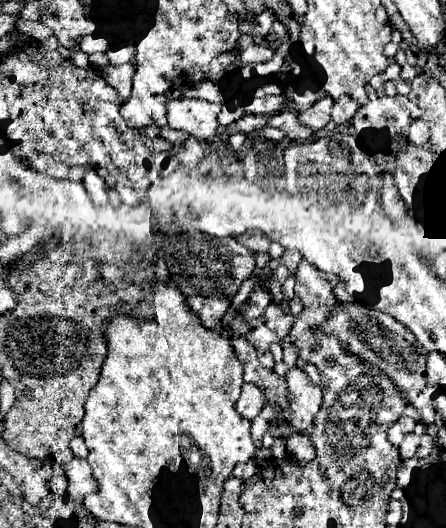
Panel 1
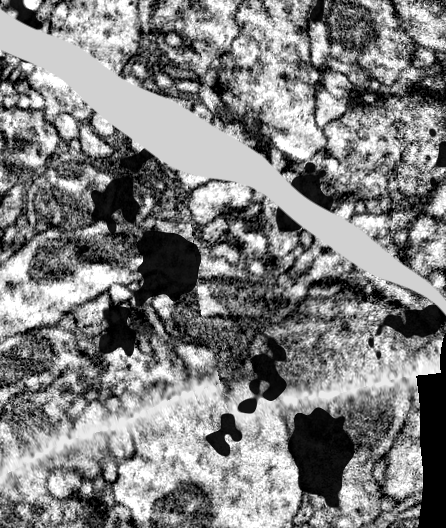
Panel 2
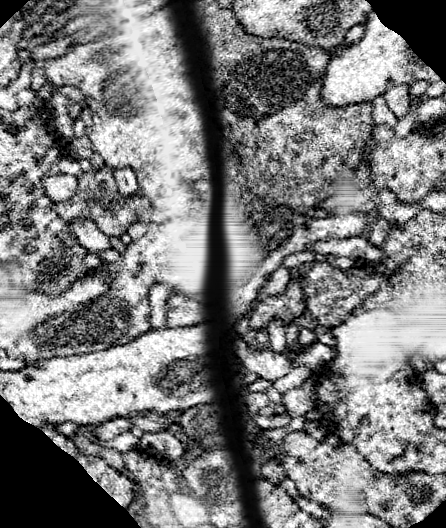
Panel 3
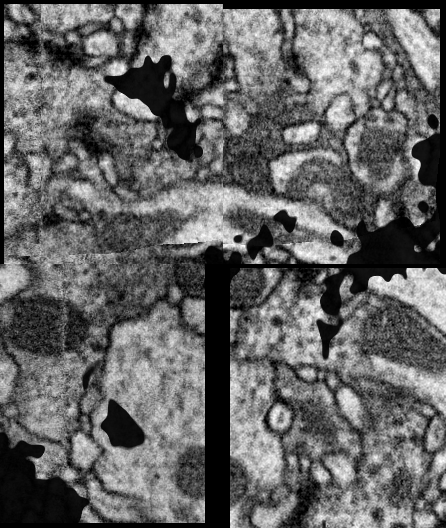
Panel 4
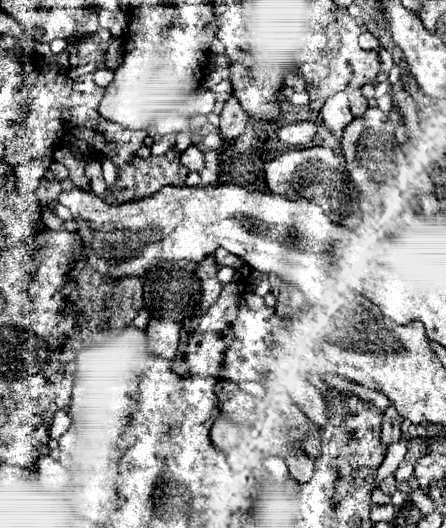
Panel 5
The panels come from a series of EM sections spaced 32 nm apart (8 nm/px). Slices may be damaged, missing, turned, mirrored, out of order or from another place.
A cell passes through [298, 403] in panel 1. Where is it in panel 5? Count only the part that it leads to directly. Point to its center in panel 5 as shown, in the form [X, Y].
[310, 401]

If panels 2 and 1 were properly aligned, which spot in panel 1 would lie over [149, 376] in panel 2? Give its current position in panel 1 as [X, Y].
[250, 336]

